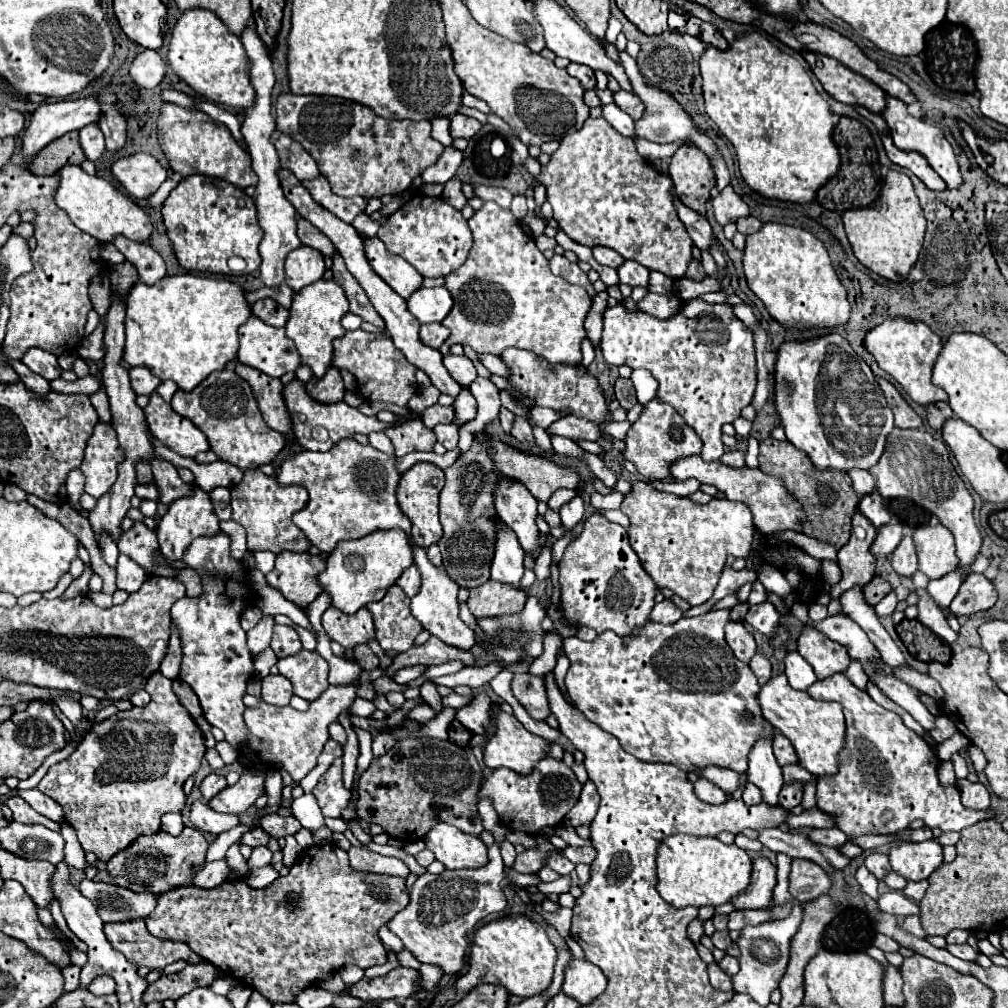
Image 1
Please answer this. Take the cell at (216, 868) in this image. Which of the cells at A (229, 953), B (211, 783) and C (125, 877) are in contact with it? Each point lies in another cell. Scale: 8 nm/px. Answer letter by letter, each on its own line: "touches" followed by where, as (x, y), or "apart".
A: touches (208, 888)
B: apart
C: touches (196, 872)

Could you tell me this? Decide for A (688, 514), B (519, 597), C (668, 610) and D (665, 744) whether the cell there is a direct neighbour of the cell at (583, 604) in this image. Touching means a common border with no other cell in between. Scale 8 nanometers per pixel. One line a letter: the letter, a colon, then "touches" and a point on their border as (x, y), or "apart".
A: touches (640, 561)
B: apart
C: touches (650, 611)
D: touches (623, 635)

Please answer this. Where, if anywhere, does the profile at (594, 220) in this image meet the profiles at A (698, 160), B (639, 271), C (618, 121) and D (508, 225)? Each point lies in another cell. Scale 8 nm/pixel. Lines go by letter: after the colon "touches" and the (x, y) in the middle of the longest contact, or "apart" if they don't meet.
A: touches (672, 183)
B: touches (639, 264)
C: touches (617, 130)
D: apart

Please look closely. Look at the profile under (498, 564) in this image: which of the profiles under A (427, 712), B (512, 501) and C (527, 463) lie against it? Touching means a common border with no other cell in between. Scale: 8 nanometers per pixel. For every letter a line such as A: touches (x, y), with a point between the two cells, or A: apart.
A: apart
B: touches (514, 533)
C: touches (494, 547)

